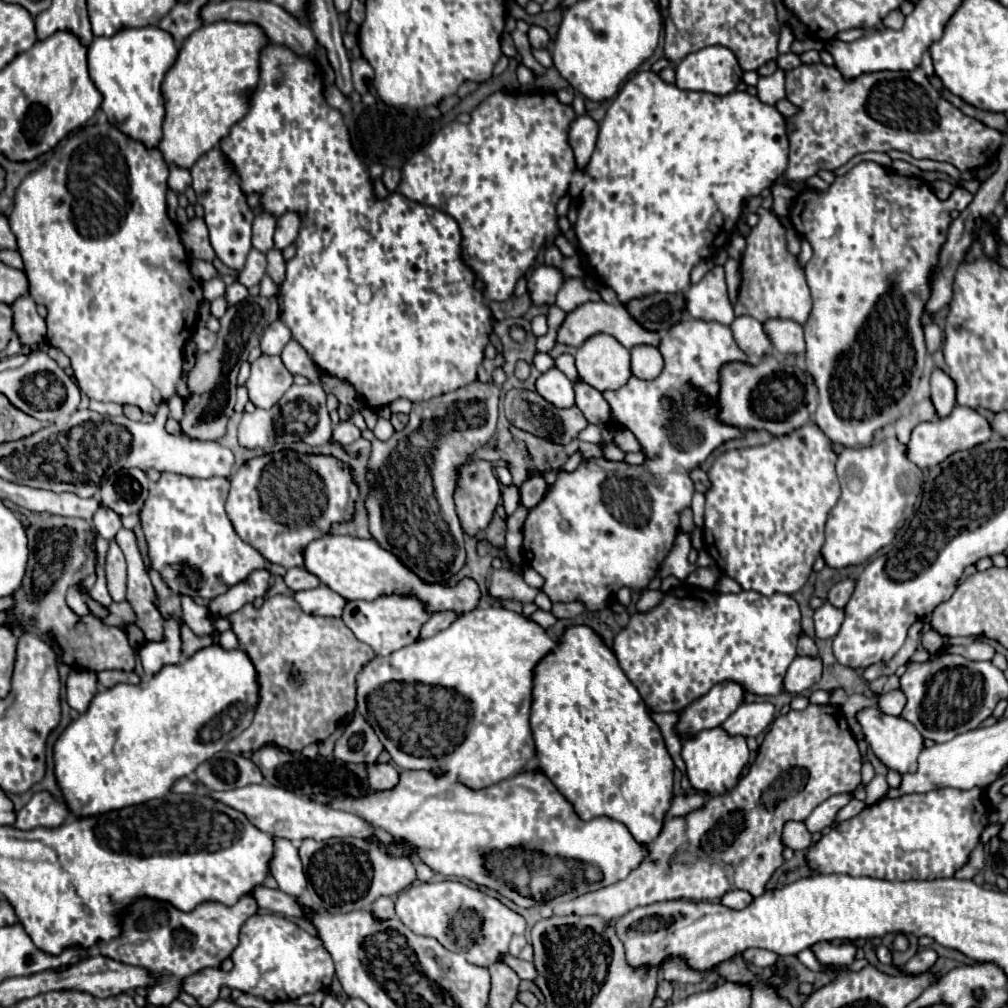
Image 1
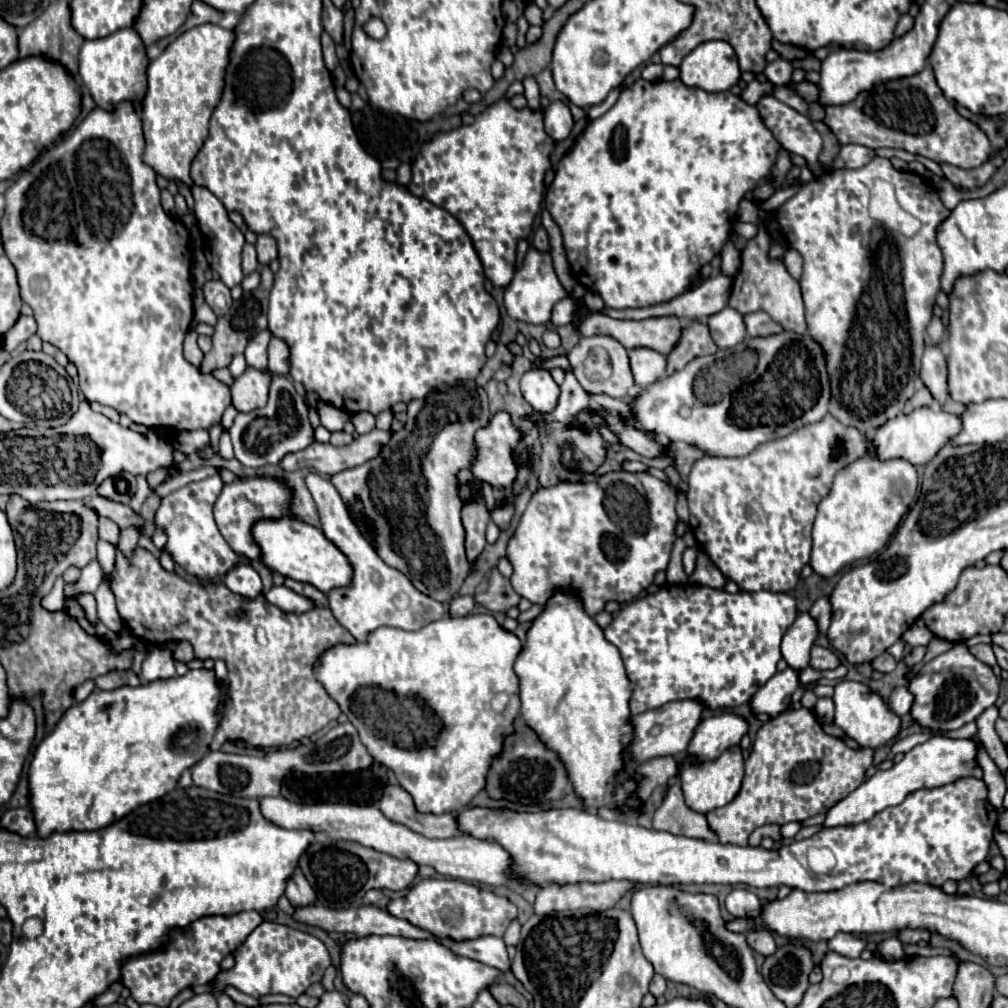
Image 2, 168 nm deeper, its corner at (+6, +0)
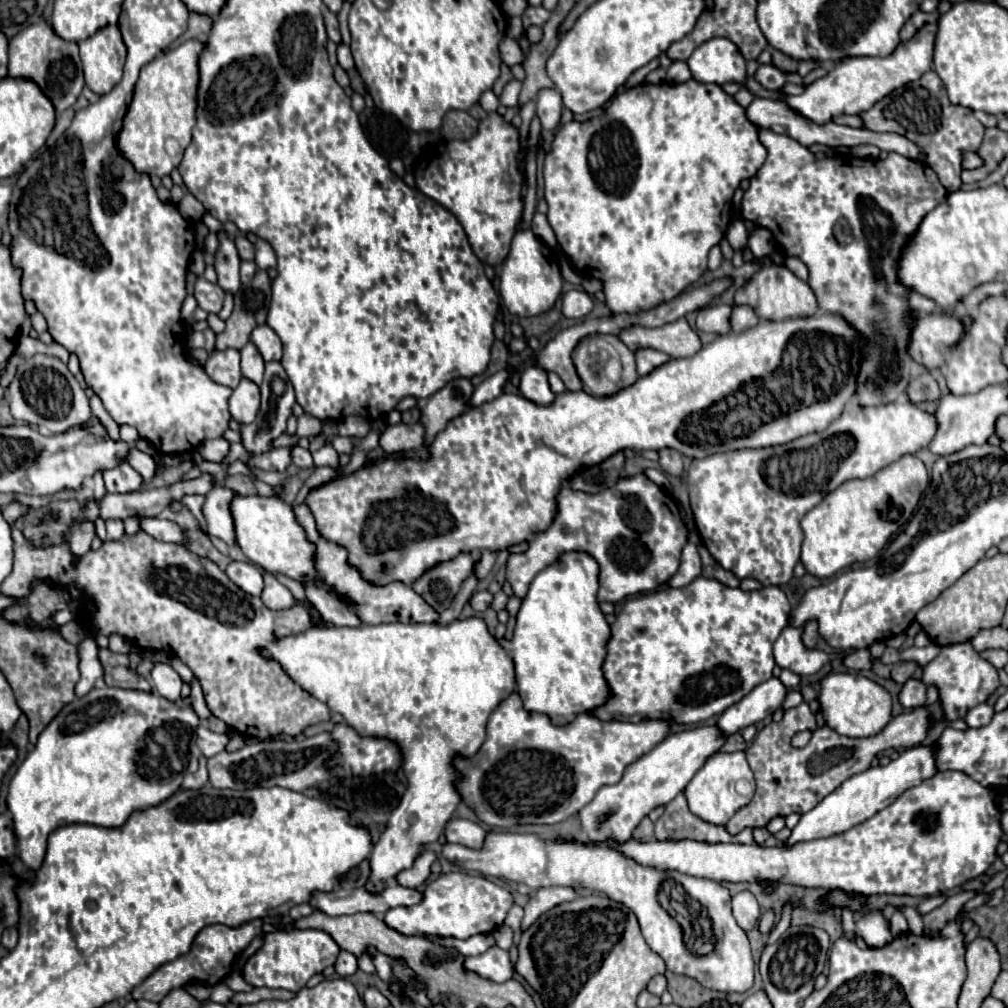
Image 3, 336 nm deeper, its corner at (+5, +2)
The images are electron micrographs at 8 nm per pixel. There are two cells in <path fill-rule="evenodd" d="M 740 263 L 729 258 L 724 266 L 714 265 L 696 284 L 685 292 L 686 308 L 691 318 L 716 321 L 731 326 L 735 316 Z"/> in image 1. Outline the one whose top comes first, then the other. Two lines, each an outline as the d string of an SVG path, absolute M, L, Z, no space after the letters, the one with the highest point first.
M729 258L726 263L724 263L725 280L727 285L728 298L730 304L735 306L737 302L737 295L739 291L739 283L741 281L740 275L740 263L736 259Z
M714 265L696 284L691 284L685 294L686 308L691 318L716 321L731 326L735 316L730 304L722 265Z

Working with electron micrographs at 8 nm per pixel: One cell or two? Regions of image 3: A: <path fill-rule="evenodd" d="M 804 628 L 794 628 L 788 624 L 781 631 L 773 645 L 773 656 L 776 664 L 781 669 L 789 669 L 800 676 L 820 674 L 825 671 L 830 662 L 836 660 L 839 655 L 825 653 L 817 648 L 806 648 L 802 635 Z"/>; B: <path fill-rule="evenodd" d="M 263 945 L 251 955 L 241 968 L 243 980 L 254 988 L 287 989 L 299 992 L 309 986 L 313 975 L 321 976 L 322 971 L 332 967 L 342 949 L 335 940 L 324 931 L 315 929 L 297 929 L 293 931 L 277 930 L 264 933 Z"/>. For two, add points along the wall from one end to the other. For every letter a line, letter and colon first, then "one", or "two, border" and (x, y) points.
A: one
B: one

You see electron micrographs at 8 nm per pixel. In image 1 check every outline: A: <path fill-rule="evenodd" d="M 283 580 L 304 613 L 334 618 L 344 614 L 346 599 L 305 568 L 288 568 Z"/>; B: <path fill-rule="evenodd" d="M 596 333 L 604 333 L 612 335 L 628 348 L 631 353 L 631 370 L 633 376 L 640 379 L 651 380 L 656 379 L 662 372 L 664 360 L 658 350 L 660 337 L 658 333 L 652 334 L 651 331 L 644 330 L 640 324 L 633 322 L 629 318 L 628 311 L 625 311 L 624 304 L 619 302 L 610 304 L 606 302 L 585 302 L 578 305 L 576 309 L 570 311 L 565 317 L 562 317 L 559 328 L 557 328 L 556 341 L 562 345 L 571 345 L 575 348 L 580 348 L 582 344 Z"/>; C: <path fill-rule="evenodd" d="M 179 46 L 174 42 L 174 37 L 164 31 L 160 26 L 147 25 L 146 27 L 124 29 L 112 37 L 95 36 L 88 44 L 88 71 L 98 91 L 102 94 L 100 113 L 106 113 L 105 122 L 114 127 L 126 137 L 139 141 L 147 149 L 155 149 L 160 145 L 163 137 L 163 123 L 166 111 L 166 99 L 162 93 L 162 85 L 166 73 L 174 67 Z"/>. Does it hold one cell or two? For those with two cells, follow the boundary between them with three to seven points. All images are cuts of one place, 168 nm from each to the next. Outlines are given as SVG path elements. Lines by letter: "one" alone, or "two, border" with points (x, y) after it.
A: two, border (320, 581), (314, 588), (297, 590), (293, 593)
B: two, border (657, 346), (641, 343), (636, 344), (630, 350)
C: one

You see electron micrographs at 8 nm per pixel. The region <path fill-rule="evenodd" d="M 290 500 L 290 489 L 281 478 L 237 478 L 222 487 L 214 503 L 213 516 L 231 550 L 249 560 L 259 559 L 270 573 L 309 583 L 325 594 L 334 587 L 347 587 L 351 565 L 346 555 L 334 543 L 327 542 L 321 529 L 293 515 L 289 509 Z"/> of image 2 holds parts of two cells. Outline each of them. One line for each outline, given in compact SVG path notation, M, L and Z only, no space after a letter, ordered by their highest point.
M272 476L248 480L237 478L232 483L225 483L222 487L222 492L214 503L213 516L216 526L231 550L239 556L244 555L249 560L255 560L259 559L259 549L251 538L251 524L264 517L291 514L290 500L290 489L281 478L273 478Z
M293 513L277 517L264 517L251 524L251 538L259 549L259 560L285 578L299 583L309 583L322 593L327 594L334 587L347 587L351 580L351 565L346 555L334 543L327 542L322 530L304 523Z

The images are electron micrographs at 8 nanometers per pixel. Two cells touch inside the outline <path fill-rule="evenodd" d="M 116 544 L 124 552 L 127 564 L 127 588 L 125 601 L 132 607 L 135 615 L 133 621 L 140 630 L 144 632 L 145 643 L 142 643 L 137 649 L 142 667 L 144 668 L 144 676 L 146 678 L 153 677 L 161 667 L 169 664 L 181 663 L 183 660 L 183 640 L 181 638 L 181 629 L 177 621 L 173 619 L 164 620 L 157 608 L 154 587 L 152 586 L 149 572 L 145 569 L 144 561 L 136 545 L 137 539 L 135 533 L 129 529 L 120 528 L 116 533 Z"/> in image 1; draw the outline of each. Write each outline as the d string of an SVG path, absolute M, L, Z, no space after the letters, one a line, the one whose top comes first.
M120 528L113 540L120 546L124 552L124 558L126 558L125 601L134 611L135 620L133 622L144 632L145 640L163 640L164 618L157 608L157 595L136 545L135 533L127 528Z
M164 620L163 640L145 640L137 649L144 676L153 677L161 667L181 663L183 660L183 640L177 621Z

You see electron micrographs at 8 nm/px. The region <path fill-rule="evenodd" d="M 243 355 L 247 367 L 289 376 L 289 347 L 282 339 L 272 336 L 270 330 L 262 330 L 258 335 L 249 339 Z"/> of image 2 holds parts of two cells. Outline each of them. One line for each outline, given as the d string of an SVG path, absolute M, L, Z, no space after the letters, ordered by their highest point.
M262 330L258 335L249 339L243 353L247 367L253 367L257 371L267 370L267 343L271 336L270 330Z
M271 336L267 343L267 371L271 374L289 376L290 372L290 351L288 345L278 339L278 337Z

